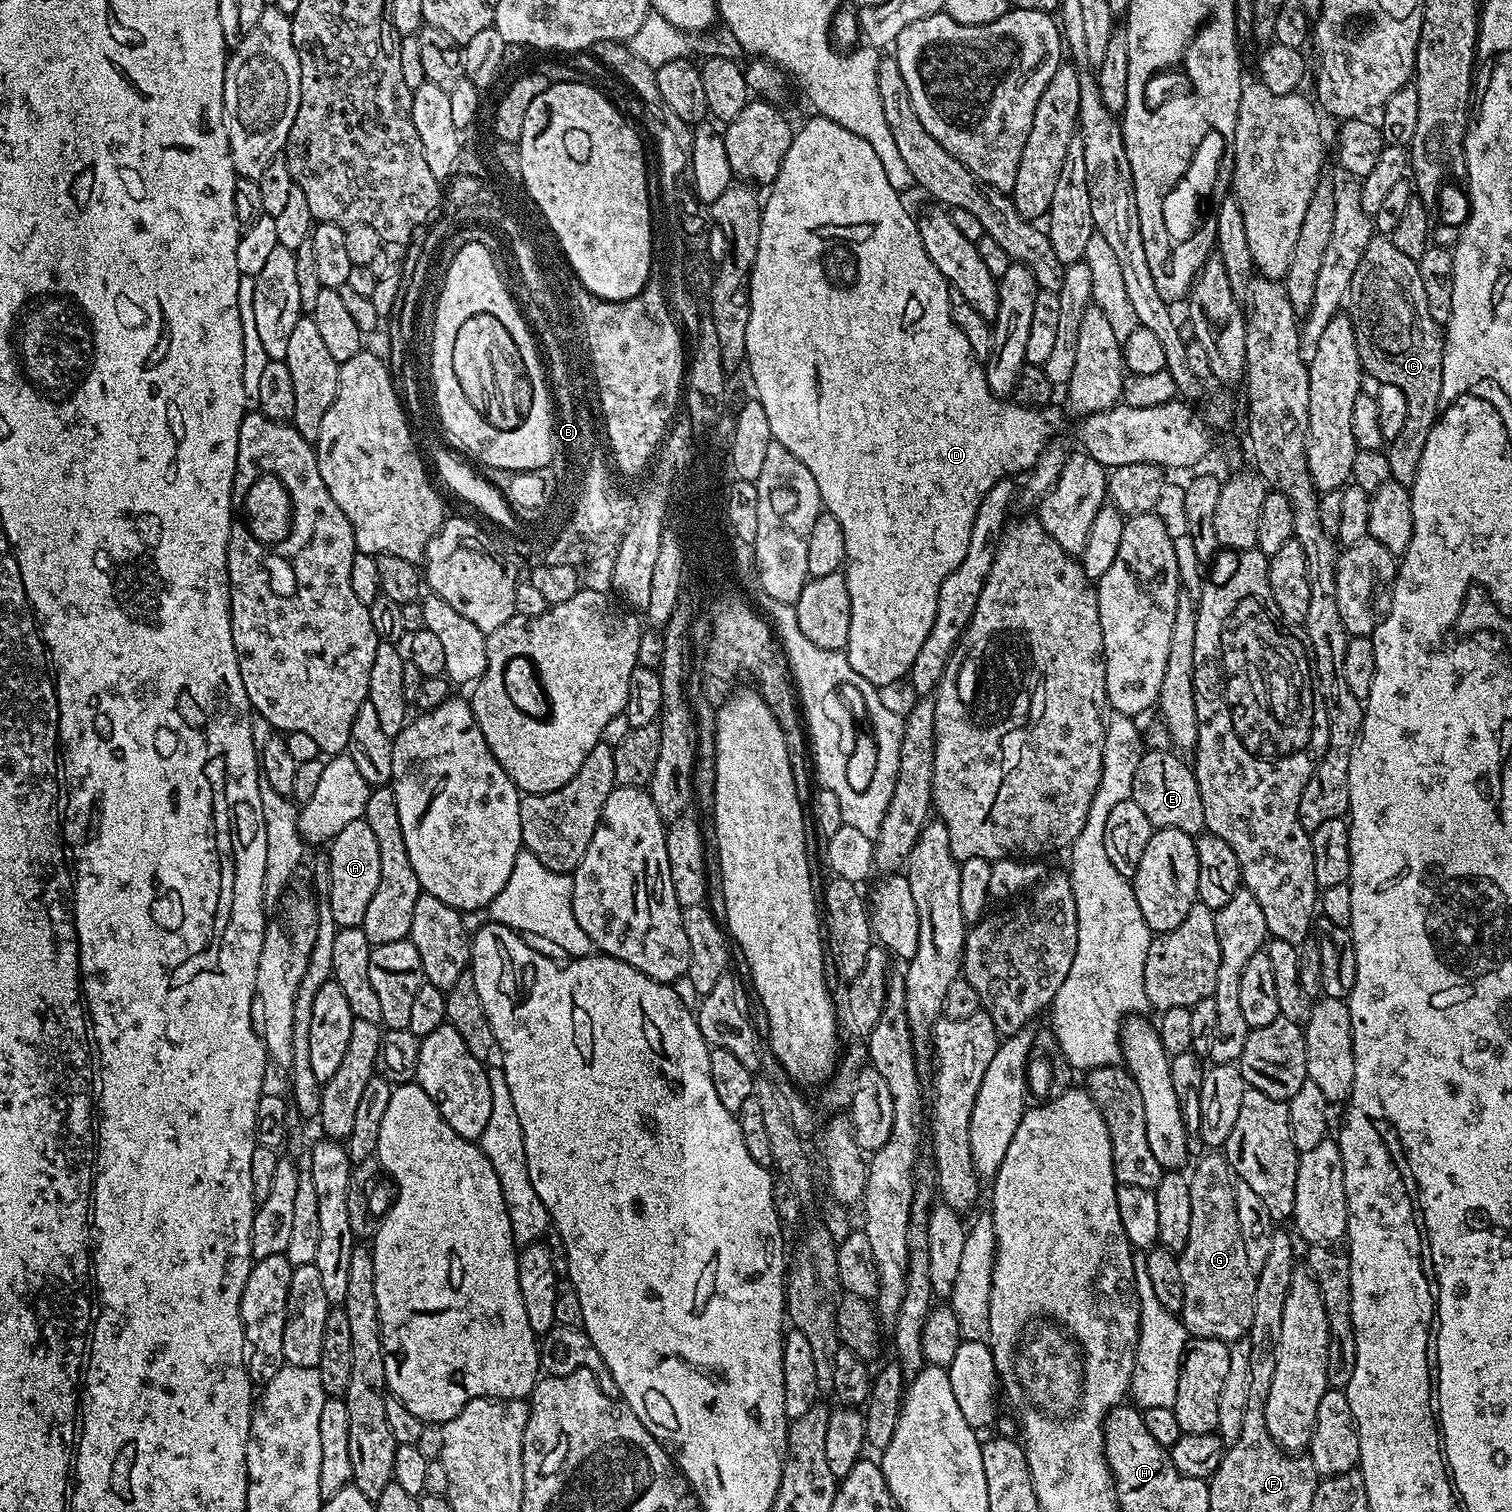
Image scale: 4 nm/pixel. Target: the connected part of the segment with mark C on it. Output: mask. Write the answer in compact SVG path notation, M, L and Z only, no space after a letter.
M1373 235L1371 242L1366 246L1366 254L1362 254L1362 262L1358 262L1358 270L1354 270L1354 278L1350 278L1350 290L1346 297L1346 315L1352 320L1354 326L1354 338L1358 342L1358 356L1360 365L1363 366L1365 373L1369 377L1377 376L1380 384L1389 384L1390 386L1398 386L1398 390L1402 390L1402 394L1406 394L1406 422L1402 426L1402 431L1398 433L1398 438L1387 441L1386 453L1389 460L1389 474L1391 479L1398 483L1411 486L1414 478L1418 474L1418 462L1422 462L1422 450L1426 447L1426 438L1430 438L1430 430L1434 426L1438 413L1441 411L1440 395L1442 394L1442 358L1444 357L1444 336L1442 335L1441 325L1434 322L1434 318L1430 318L1430 310L1426 306L1426 289L1422 286L1422 277L1418 274L1418 266L1416 261L1406 258L1406 254L1402 254L1402 250L1398 250L1398 246L1394 246L1394 242L1387 235Z

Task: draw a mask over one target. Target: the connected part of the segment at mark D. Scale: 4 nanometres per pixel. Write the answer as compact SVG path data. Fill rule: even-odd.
M819 114L813 117L795 129L790 150L786 150L786 158L762 204L758 254L748 278L750 322L746 322L746 368L752 371L752 380L756 383L754 396L762 402L762 410L766 410L773 441L786 446L786 450L814 474L821 505L838 518L838 526L842 526L842 534L846 534L846 575L850 590L850 638L846 655L852 669L862 674L866 682L879 686L905 679L911 673L914 658L918 658L918 650L922 650L922 642L926 642L926 634L930 634L942 582L946 582L946 574L966 558L974 514L978 514L982 498L990 494L990 486L1011 477L1011 472L1024 474L1031 469L1036 458L1053 443L1052 435L1060 424L1060 412L1056 406L1039 410L1025 408L1023 404L994 395L981 357L974 354L970 342L966 342L966 334L962 334L954 322L948 297L950 285L938 266L930 262L930 254L926 254L926 246L922 246L917 217L904 209L901 193L890 186L878 154L874 154L866 138L850 134L846 126L838 126Z

